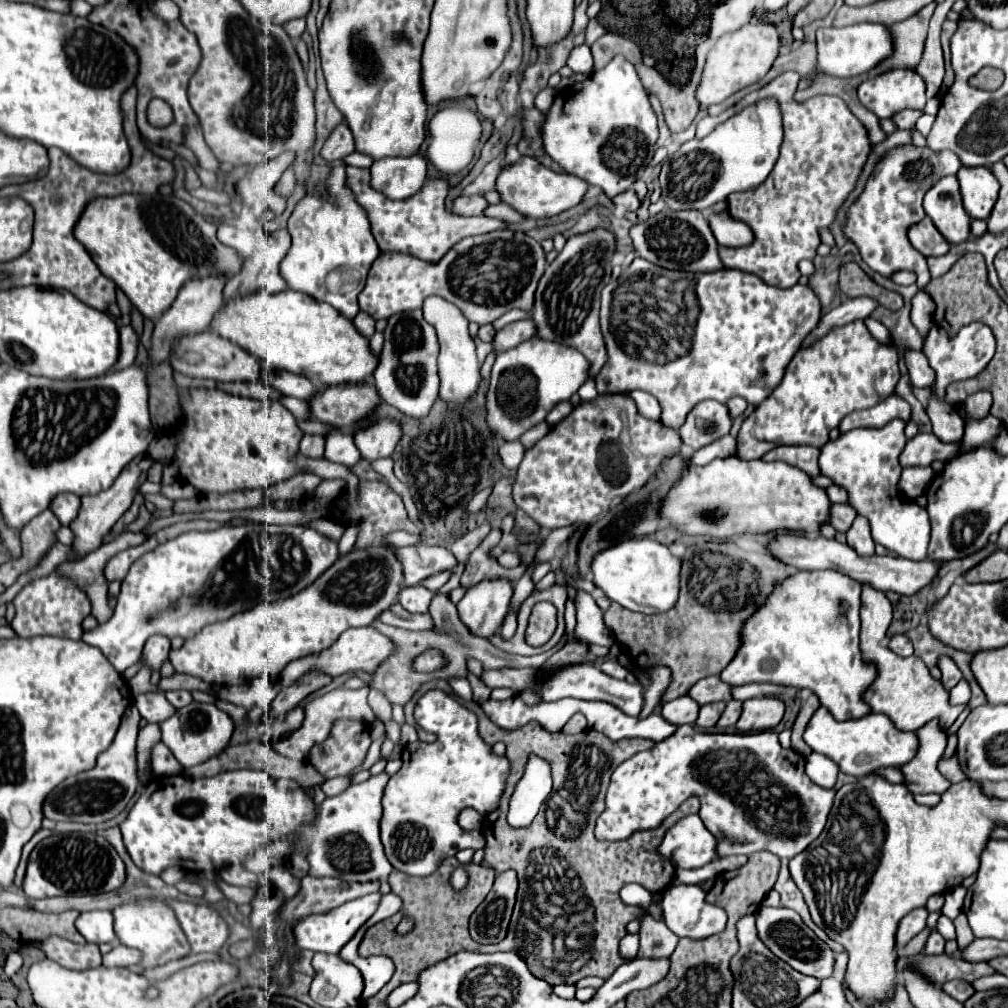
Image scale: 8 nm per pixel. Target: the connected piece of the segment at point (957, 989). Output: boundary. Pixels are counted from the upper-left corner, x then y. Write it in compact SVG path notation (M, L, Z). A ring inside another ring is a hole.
M949 981L949 983L943 985L943 989L947 989L947 987L953 987L949 993L951 993L957 1001L961 1001L961 1003L963 1003L967 997L971 997L971 993L975 991L973 985L971 985L971 983L965 983L965 981Z

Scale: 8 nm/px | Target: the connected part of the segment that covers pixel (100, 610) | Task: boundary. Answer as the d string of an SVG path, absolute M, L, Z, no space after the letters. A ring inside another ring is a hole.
M143 531L139 533L121 533L113 543L101 545L99 549L95 549L93 553L89 553L87 557L75 561L75 563L61 563L57 567L59 573L71 577L73 581L77 581L89 595L91 603L93 603L93 611L95 611L95 619L99 623L109 621L109 617L113 615L113 607L107 601L107 581L103 577L103 567L105 563L119 551L133 547L133 543L143 543L147 539L147 535L143 535Z

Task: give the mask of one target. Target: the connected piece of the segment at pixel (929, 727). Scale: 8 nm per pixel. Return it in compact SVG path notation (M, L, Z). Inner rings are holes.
M931 721L917 729L919 735L919 753L917 757L903 765L901 771L905 775L905 785L911 793L945 793L951 783L939 773L937 761L947 747L947 735L939 729L937 721Z

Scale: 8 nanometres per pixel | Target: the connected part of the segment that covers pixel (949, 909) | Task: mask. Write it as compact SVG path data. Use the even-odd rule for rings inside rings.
M961 885L945 893L945 905L943 905L943 909L941 909L941 911L943 911L943 915L945 915L945 917L949 917L951 921L961 913L965 893L967 893L967 889L965 889L965 887L961 887Z

